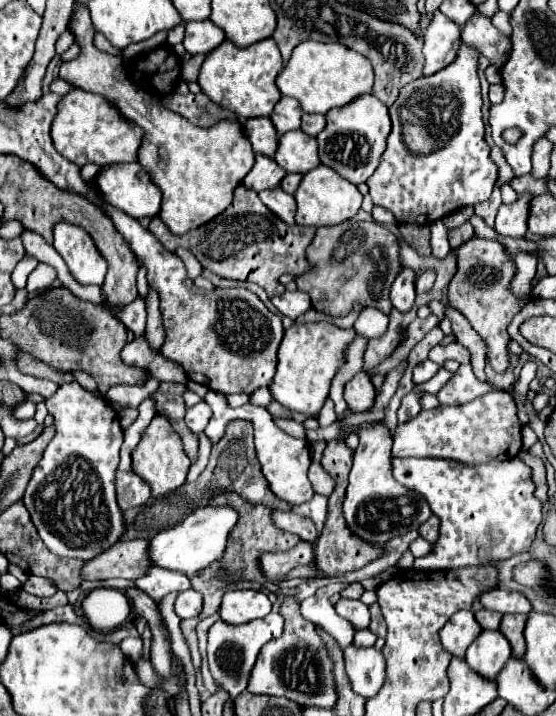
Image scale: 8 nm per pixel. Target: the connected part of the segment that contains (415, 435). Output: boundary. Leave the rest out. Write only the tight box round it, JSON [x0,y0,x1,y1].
[392,391,522,465]

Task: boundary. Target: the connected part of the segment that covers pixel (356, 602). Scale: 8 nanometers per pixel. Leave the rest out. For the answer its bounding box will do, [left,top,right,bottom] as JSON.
[334,597,370,629]

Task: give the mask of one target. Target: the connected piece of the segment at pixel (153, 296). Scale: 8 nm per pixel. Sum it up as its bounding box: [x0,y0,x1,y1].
[145,289,165,353]

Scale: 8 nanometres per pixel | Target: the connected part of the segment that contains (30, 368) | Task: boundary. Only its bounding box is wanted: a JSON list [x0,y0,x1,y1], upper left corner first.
[16,353,72,383]

